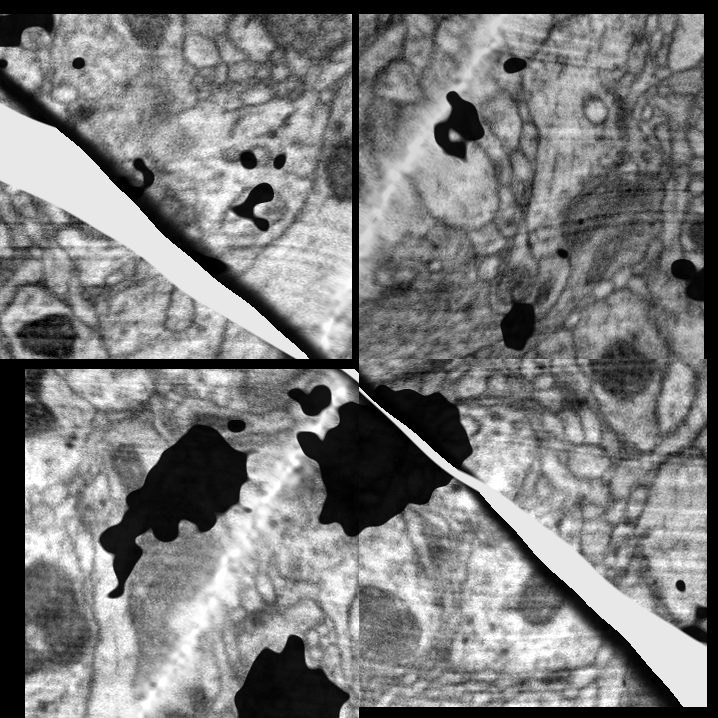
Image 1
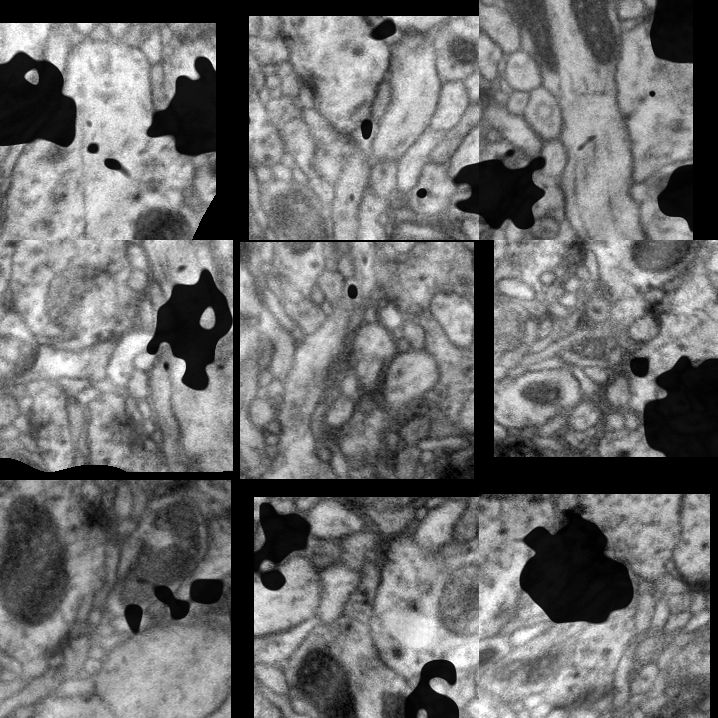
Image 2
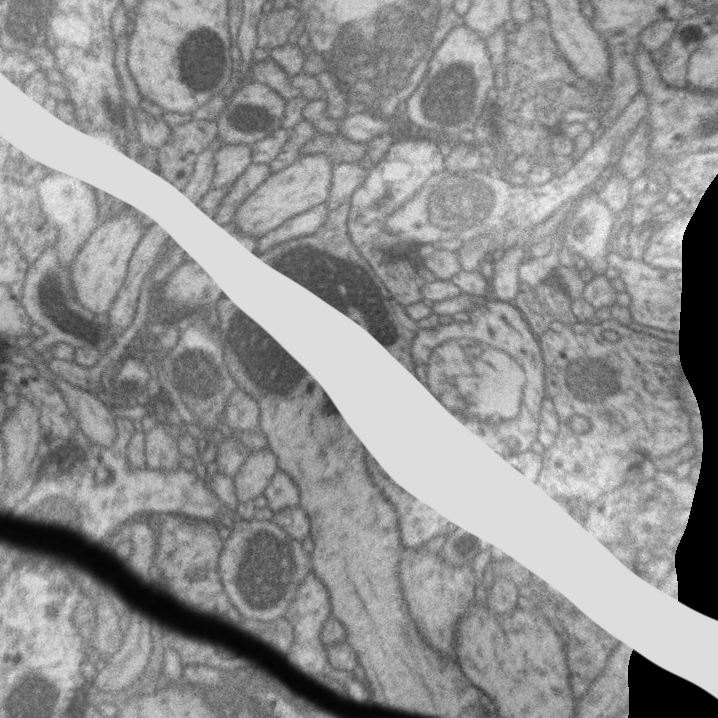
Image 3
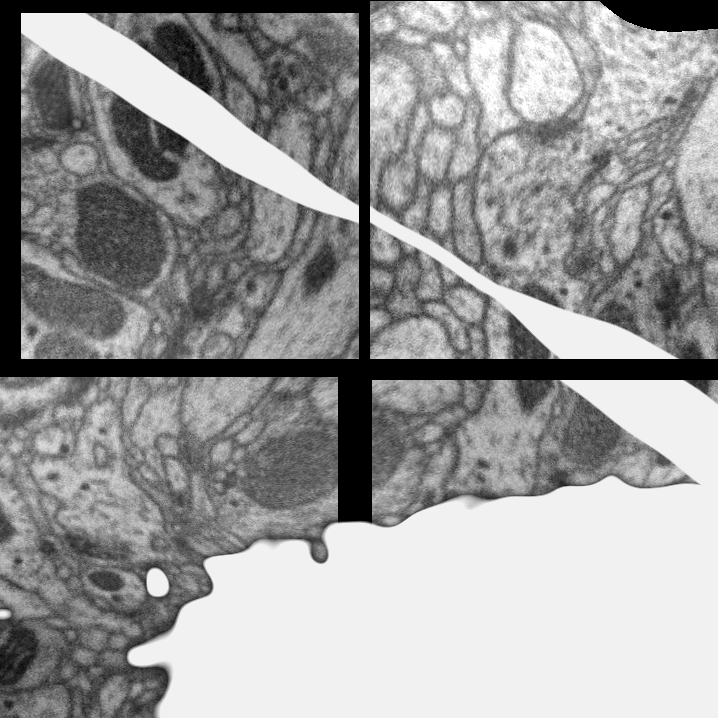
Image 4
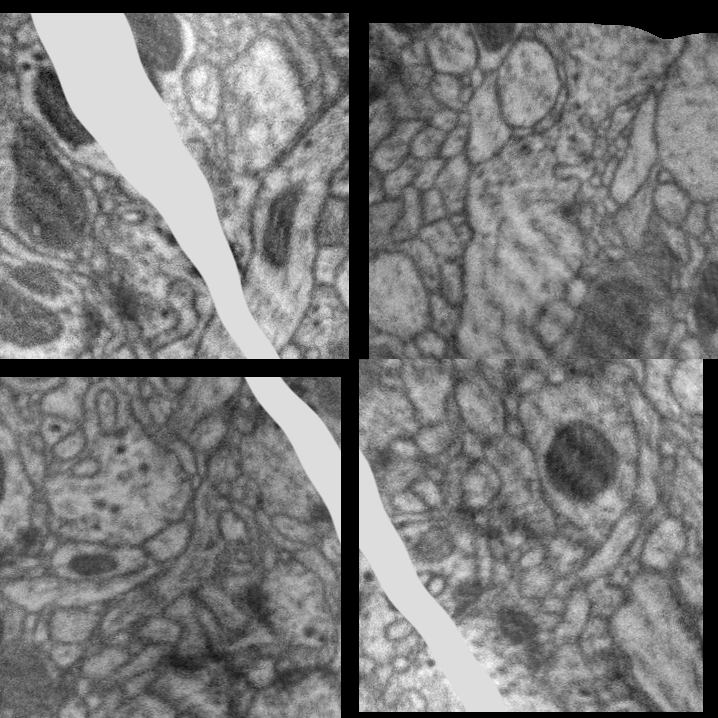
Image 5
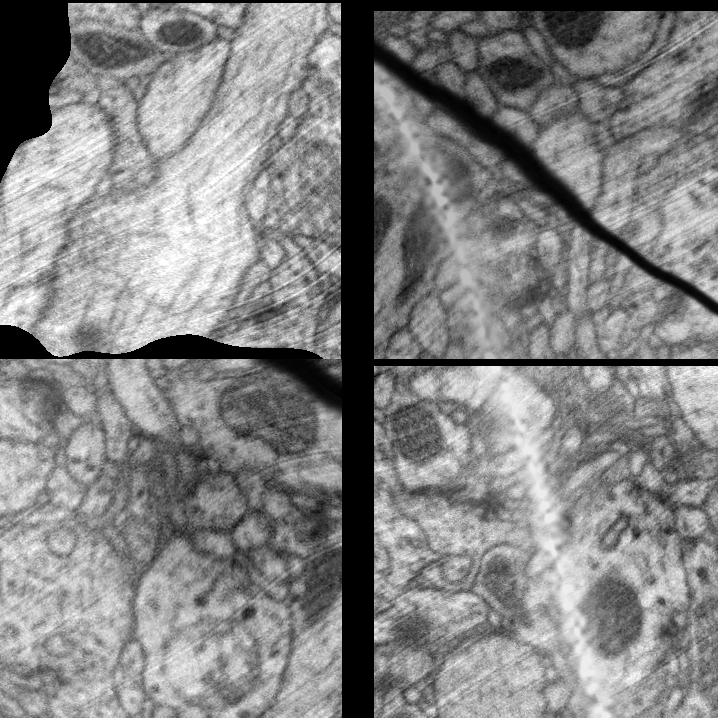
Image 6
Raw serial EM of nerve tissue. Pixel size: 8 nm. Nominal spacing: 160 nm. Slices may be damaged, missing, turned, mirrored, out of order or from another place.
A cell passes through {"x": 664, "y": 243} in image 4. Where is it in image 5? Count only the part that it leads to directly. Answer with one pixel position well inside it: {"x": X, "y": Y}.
{"x": 670, "y": 203}

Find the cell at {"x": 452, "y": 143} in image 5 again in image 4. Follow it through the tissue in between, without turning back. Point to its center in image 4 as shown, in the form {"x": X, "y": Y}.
{"x": 463, "y": 156}

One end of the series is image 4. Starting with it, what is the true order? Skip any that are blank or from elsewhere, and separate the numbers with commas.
4, 5, 1, 2, 6, 3

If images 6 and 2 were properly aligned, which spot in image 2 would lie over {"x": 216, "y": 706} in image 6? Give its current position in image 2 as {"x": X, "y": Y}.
{"x": 663, "y": 118}

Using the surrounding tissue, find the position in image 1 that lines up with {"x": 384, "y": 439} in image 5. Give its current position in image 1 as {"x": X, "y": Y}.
{"x": 443, "y": 358}

